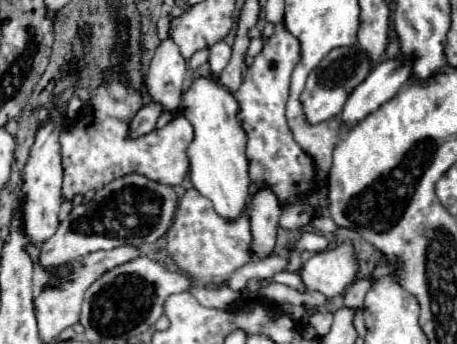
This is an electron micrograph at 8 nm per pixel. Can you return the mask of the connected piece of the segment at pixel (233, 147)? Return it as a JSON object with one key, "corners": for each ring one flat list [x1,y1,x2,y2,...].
{"corners":[[200,77,182,95,180,113,194,125,194,141,188,147,190,181,194,189,212,201,222,219,238,219,250,201,250,173,248,159,244,155,246,133,236,121,236,97,228,89,220,87,214,79]]}

